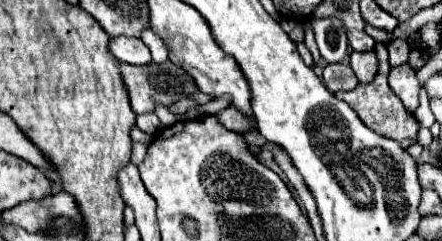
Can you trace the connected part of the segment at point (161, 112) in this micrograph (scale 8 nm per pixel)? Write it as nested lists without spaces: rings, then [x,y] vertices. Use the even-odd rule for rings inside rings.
[[[157,105],[154,113],[159,118],[164,127],[172,126],[172,124],[176,123],[177,121],[176,116],[162,105]]]

